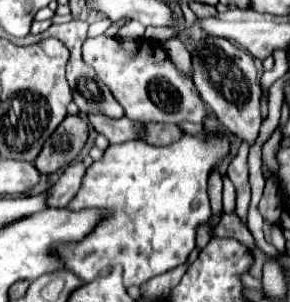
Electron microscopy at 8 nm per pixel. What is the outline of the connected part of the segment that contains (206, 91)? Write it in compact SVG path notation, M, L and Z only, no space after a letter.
M205 37L193 43L191 59L193 59L193 83L201 99L211 107L221 125L225 125L237 137L253 143L259 133L259 125L263 121L259 113L261 87L259 83L255 83L253 57L223 37Z

